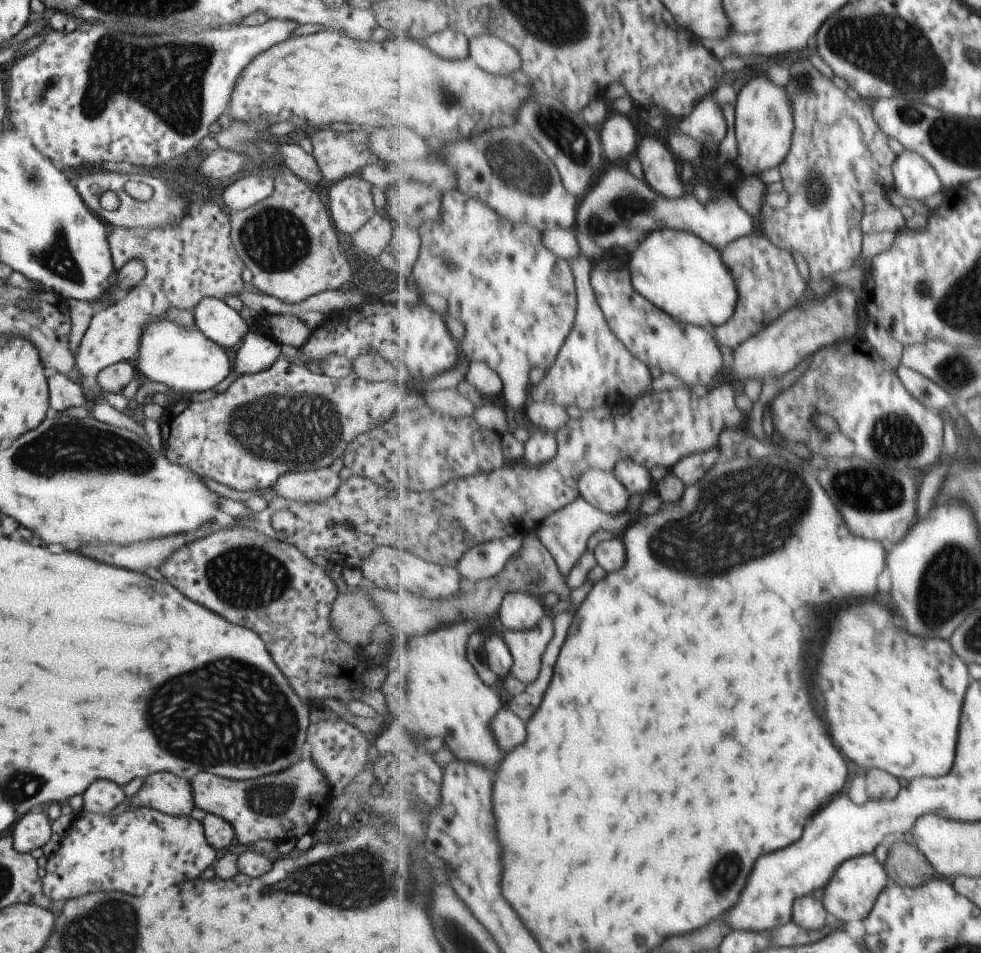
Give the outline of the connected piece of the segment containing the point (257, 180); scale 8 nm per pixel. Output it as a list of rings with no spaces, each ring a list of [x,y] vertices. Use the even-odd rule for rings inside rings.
[[[248,172],[237,178],[235,182],[231,182],[229,186],[222,188],[221,200],[225,206],[224,210],[231,214],[231,212],[241,212],[257,204],[271,195],[271,192],[271,178],[257,172]]]

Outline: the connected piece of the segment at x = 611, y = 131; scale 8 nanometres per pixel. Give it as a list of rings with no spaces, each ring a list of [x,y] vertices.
[[[611,110],[607,113],[605,124],[602,126],[603,132],[600,132],[603,138],[603,148],[605,148],[605,156],[611,162],[621,162],[631,156],[637,148],[637,132],[633,122],[623,116],[623,114],[613,114]]]

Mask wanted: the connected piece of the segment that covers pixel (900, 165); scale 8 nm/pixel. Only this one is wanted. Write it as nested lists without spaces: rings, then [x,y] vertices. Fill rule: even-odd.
[[[905,149],[892,164],[895,172],[895,190],[905,198],[933,196],[939,190],[946,191],[937,169],[921,153]]]

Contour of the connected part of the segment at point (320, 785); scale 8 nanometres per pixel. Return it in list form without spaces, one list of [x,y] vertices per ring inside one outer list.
[[[309,757],[299,760],[275,776],[225,782],[221,777],[197,772],[189,784],[194,806],[225,819],[231,825],[234,838],[239,844],[249,844],[255,840],[271,840],[274,843],[297,840],[303,834],[315,830],[318,818],[330,806],[328,785]]]

